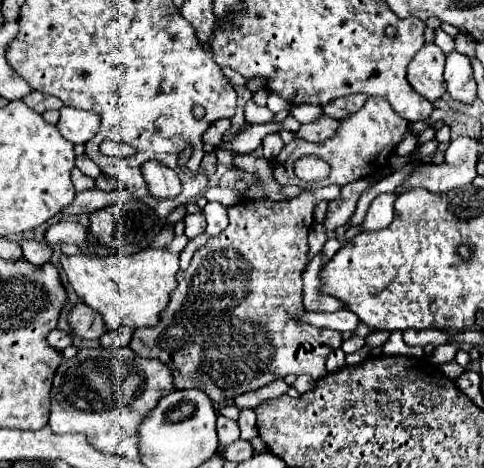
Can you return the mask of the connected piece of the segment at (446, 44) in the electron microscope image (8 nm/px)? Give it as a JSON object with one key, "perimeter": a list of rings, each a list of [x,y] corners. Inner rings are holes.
{"perimeter":[[[436,28],[434,34],[436,34],[436,36],[434,36],[434,42],[442,48],[444,54],[450,54],[450,52],[454,50],[454,40],[452,40],[452,38],[442,30],[442,28]]]}

